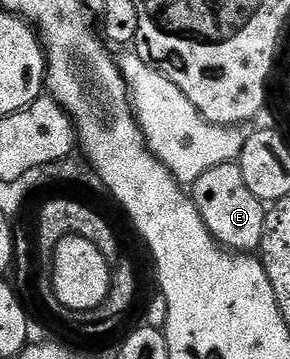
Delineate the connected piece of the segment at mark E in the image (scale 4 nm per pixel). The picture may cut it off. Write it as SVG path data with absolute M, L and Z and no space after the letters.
M233 162L214 166L202 174L190 186L190 199L196 205L206 230L210 230L213 240L233 252L252 254L259 249L264 233L264 213L266 205L246 186L239 163Z

